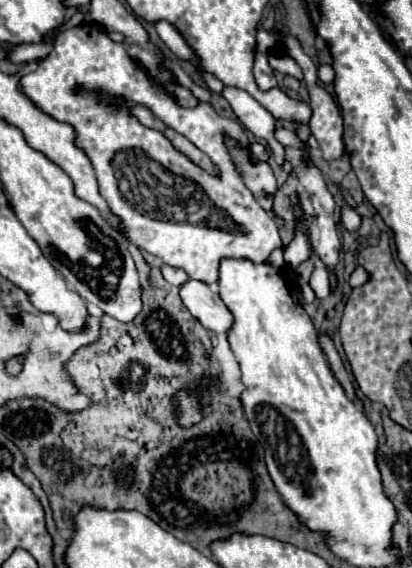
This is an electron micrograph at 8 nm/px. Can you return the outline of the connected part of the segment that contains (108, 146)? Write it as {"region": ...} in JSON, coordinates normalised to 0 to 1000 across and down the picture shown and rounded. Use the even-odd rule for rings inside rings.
{"region":[[[201,40],[148,55],[138,62],[129,90],[95,111],[80,129],[51,139],[56,164],[100,195],[109,195],[138,213],[158,213],[182,224],[187,255],[211,269],[235,305],[240,340],[260,350],[269,371],[299,386],[318,428],[328,428],[347,442],[362,442],[376,452],[391,452],[396,463],[444,474],[464,491],[483,491],[498,498],[527,495],[527,470],[532,456],[541,452],[595,452],[619,463],[643,463],[667,438],[687,438],[672,393],[624,357],[624,350],[595,329],[590,315],[580,315],[580,301],[570,301],[570,287],[561,287],[561,273],[551,273],[551,259],[541,259],[541,231],[551,231],[551,238],[570,238],[570,245],[580,245],[590,259],[604,259],[590,224],[566,210],[527,202],[522,192],[493,178],[473,188],[434,188],[400,157],[376,153],[381,146],[371,143],[371,136],[308,97],[299,76],[269,72],[265,62],[226,40]],[[231,164],[260,167],[269,181],[250,181]],[[328,185],[357,188],[386,213],[400,217],[400,224],[425,227],[434,238],[473,252],[473,259],[483,259],[512,276],[532,308],[493,301],[483,290],[464,287],[464,280],[454,280],[439,266],[425,266],[420,252],[391,231],[347,224],[347,217],[337,217],[337,210],[328,210],[328,202],[318,199]],[[371,283],[381,283],[415,308],[367,308],[362,294],[376,294]]]}

